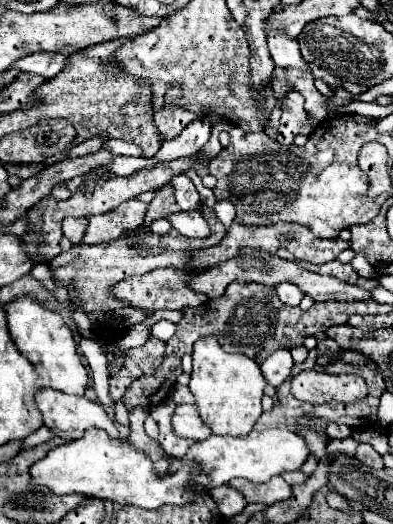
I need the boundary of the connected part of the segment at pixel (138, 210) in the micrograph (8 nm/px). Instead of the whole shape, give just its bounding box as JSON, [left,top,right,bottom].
[83,200,147,244]

